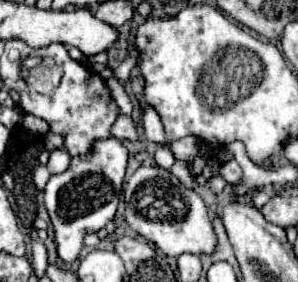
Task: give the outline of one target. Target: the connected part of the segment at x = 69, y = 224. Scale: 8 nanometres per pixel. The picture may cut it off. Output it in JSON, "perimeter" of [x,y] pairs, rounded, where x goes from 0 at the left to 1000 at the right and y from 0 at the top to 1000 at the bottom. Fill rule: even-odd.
{"perimeter":[[[393,489],[326,504],[312,539],[285,553],[299,553],[299,567],[272,567],[272,553],[252,553],[238,567],[238,589],[211,617],[171,624],[144,674],[151,738],[185,816],[191,908],[218,936],[238,936],[265,915],[285,865],[279,851],[299,823],[332,823],[359,787],[379,780],[426,596],[426,525]]]}

